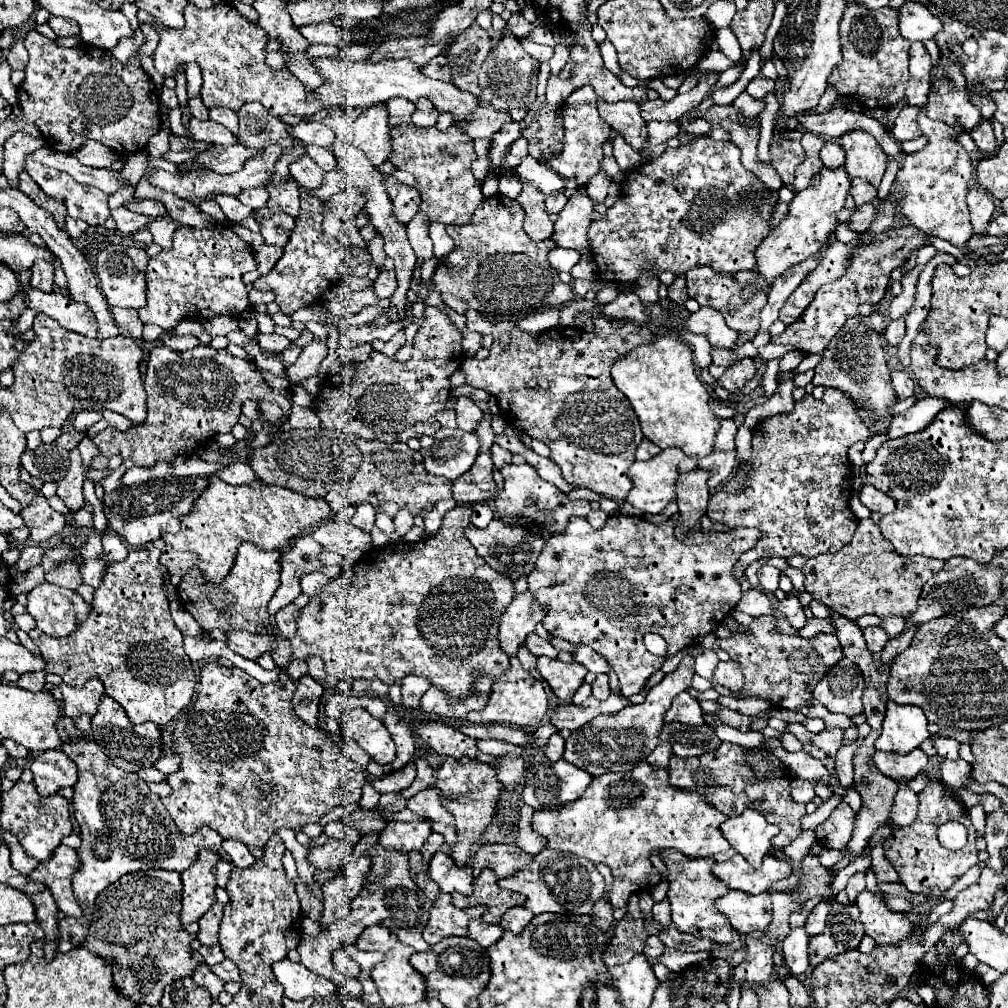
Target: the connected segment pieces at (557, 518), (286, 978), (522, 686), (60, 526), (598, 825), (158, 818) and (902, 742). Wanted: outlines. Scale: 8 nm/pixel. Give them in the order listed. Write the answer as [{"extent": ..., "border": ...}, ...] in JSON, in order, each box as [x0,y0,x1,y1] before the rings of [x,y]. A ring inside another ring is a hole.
[{"extent":[494,463,590,541],"border":[[[524,463],[524,465],[510,465],[510,467],[502,467],[500,469],[502,477],[504,477],[504,489],[500,491],[500,495],[494,499],[494,507],[498,511],[498,517],[506,523],[514,523],[514,521],[524,521],[522,527],[526,527],[528,531],[536,533],[538,537],[542,537],[544,541],[548,541],[554,535],[562,535],[566,531],[566,525],[570,521],[570,517],[578,515],[578,517],[586,517],[590,513],[590,501],[580,501],[580,499],[570,499],[568,495],[564,495],[556,485],[544,481],[536,467]]]},{"extent":[272,959,336,1001],"border":[[[282,959],[272,965],[272,973],[276,975],[278,983],[284,987],[284,995],[288,999],[300,1001],[306,997],[326,997],[336,993],[336,985],[318,973],[306,969],[302,963],[292,963],[290,959]]]},{"extent":[468,659,548,729],"border":[[[510,659],[510,671],[506,673],[506,679],[502,679],[502,683],[494,683],[488,705],[482,711],[468,713],[468,721],[470,723],[506,723],[506,725],[518,725],[518,727],[530,729],[540,725],[546,711],[548,711],[548,695],[542,681],[526,673],[518,659]]]},{"extent":[22,477,66,543],"border":[[[32,477],[32,487],[36,489],[36,497],[30,503],[30,507],[22,509],[22,519],[30,523],[30,541],[32,543],[44,543],[46,537],[54,537],[58,533],[64,533],[66,529],[66,519],[62,513],[54,511],[46,497],[42,495],[42,481],[38,477]]]},{"extent":[532,761,730,907],"border":[[[640,761],[628,773],[604,773],[600,777],[594,777],[586,793],[574,803],[568,803],[566,807],[554,811],[536,811],[532,817],[532,827],[538,835],[548,839],[550,849],[572,851],[580,857],[590,859],[592,863],[606,863],[614,875],[614,885],[608,891],[610,903],[614,907],[622,907],[628,903],[628,897],[634,891],[652,887],[660,881],[658,869],[650,861],[654,851],[674,847],[690,857],[714,857],[720,851],[728,851],[730,843],[720,835],[720,825],[726,819],[728,817],[722,811],[714,809],[710,803],[706,803],[698,791],[684,791],[672,787],[666,769],[652,767],[648,761]]]},{"extent":[58,715,222,911],"border":[[[88,715],[78,719],[64,717],[58,723],[64,741],[62,751],[78,765],[78,783],[74,785],[74,817],[80,825],[82,847],[78,849],[82,867],[74,875],[74,895],[84,911],[94,907],[94,899],[114,881],[140,869],[170,869],[184,871],[196,859],[200,849],[220,849],[222,835],[214,829],[202,827],[200,835],[182,835],[174,825],[170,813],[136,773],[118,769],[104,755],[102,747],[92,737],[92,721]]]},{"extent":[876,701,930,755],"border":[[[888,701],[886,717],[882,723],[882,735],[876,741],[876,749],[906,755],[930,737],[926,725],[928,721],[920,707],[898,705],[894,701]]]}]

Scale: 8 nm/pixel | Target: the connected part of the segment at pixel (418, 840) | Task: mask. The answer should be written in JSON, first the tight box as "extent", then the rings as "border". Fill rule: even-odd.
{"extent":[380,821,432,853],"border":[[[390,821],[384,831],[380,831],[380,845],[386,849],[396,849],[402,853],[420,851],[432,833],[432,823],[424,821]]]}

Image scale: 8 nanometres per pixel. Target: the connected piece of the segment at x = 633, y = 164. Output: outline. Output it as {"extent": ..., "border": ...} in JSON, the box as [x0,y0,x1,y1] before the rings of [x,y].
{"extent":[612,133,640,173],"border":[[[616,133],[616,135],[612,137],[612,145],[614,145],[614,157],[616,157],[616,161],[618,161],[618,165],[620,165],[620,169],[622,169],[624,173],[628,173],[628,171],[632,171],[632,169],[636,169],[636,167],[640,165],[640,153],[634,151],[634,149],[622,139],[620,133]]]}

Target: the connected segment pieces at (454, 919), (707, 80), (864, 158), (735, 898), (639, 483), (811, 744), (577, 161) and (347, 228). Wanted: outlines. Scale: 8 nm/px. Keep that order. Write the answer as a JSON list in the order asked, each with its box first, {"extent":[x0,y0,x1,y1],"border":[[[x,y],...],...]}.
[{"extent":[422,893,486,945],"border":[[[440,893],[440,897],[436,899],[430,911],[430,919],[422,935],[428,945],[434,945],[446,937],[468,935],[468,923],[472,919],[480,919],[484,913],[486,913],[484,905],[476,905],[470,909],[458,909],[452,905],[452,897],[448,893]]]},{"extent":[642,75,718,121],"border":[[[708,75],[708,77],[702,77],[692,91],[688,91],[686,95],[676,95],[672,101],[662,101],[662,99],[646,101],[642,109],[644,121],[652,121],[652,119],[654,121],[678,121],[686,111],[702,103],[704,95],[716,81],[718,81],[716,75]]]},{"extent":[838,129,888,187],"border":[[[854,129],[844,133],[838,143],[846,151],[846,173],[850,177],[862,177],[878,187],[888,165],[886,153],[878,145],[878,141],[870,133]]]},{"extent":[716,891,772,935],"border":[[[730,891],[724,899],[718,899],[716,907],[742,935],[764,933],[772,923],[772,903],[768,893],[748,895],[744,891]]]},{"extent":[626,447,682,513],"border":[[[670,447],[648,461],[630,465],[628,477],[634,485],[626,501],[642,513],[660,513],[674,499],[674,481],[682,457],[682,451]]]},{"extent":[786,723,844,777],"border":[[[790,723],[786,727],[786,731],[794,733],[798,737],[798,741],[804,747],[804,753],[808,753],[810,757],[822,761],[822,765],[830,771],[830,775],[838,777],[838,773],[834,769],[834,761],[836,761],[838,747],[842,747],[842,743],[844,743],[842,729],[828,727],[820,733],[810,733],[802,723]]]},{"extent":[548,87,610,185],"border":[[[592,87],[576,89],[562,105],[564,119],[564,149],[560,155],[554,155],[548,163],[562,177],[576,177],[580,185],[588,183],[600,169],[602,161],[602,145],[610,135],[610,125],[598,113],[598,97]]]},{"extent":[324,189,366,247],"border":[[[346,189],[324,201],[324,233],[338,237],[344,247],[366,245],[356,227],[356,215],[364,207],[364,195],[358,189]]]}]

